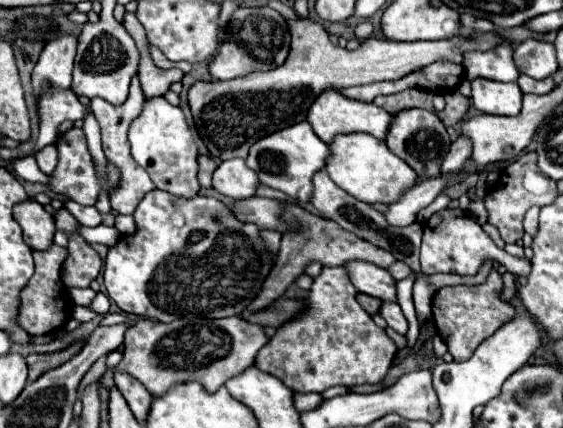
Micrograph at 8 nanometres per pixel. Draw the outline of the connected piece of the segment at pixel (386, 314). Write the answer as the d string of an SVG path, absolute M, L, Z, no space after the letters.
M385 302L379 314L387 320L389 328L393 328L395 332L399 332L399 334L403 334L403 336L407 334L407 318L403 316L403 312L401 312L401 306L399 306L399 304Z

